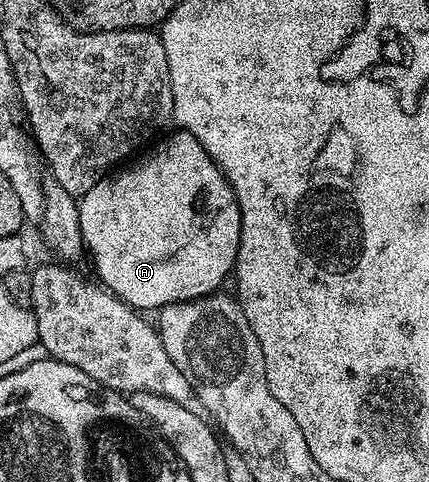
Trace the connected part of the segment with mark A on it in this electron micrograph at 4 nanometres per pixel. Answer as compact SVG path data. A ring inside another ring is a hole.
M180 129L174 130L174 132L174 135L166 134L164 136L166 139L146 159L141 159L138 163L130 162L125 165L130 165L130 167L122 166L120 169L104 175L98 183L91 185L91 189L87 189L85 195L80 196L77 205L79 209L79 229L81 230L81 236L85 239L88 258L93 258L93 267L97 270L98 275L96 278L100 280L105 290L113 292L128 307L132 307L141 313L153 313L172 303L179 303L182 299L198 299L224 288L221 286L224 285L225 278L230 278L233 275L233 267L237 263L237 254L239 253L241 214L231 185L226 181L224 173L217 167L217 162L207 153L207 149L203 149L203 145L199 145L199 141L195 141L195 137L191 137L191 133Z

